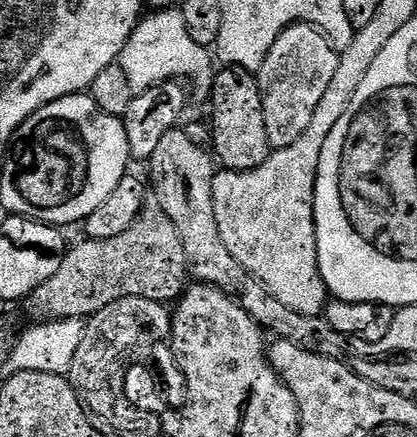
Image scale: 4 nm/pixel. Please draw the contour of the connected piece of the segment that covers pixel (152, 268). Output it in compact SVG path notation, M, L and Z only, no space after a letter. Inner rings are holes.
M156 202L147 203L136 223L128 226L124 234L83 241L67 251L60 270L29 297L35 321L82 320L125 296L174 302L188 287L188 265L180 230L172 226L172 218Z

